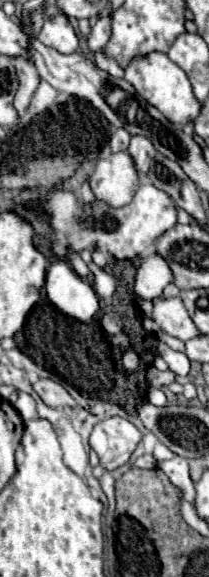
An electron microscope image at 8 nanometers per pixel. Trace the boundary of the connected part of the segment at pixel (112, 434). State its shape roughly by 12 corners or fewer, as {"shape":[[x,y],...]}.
{"shape":[[123,417],[95,425],[89,445],[103,469],[125,465],[141,431]]}

